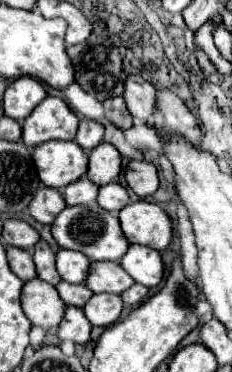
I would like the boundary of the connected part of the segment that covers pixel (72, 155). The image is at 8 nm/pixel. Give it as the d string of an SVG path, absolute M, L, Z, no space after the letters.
M44 142L32 154L40 180L50 188L64 188L82 178L88 168L88 154L76 142Z

